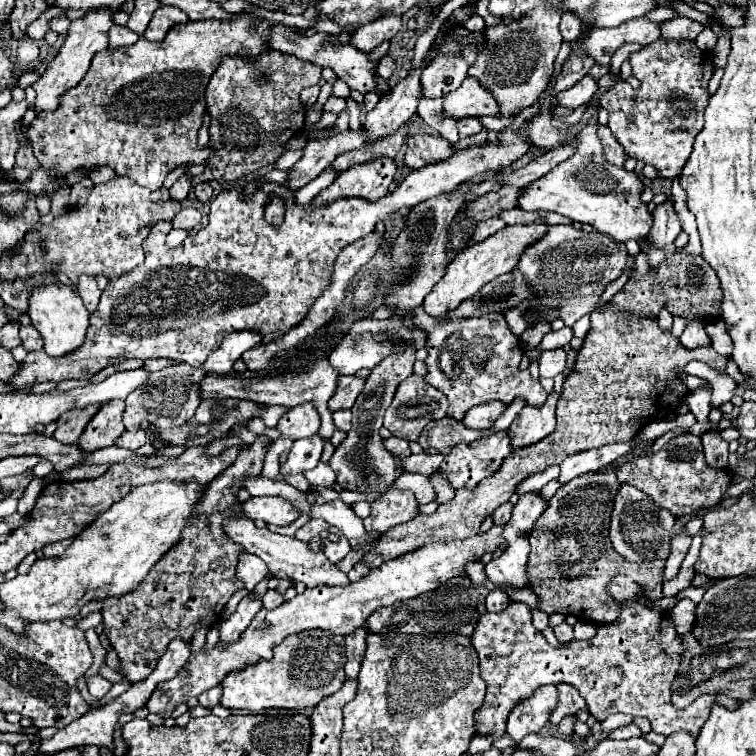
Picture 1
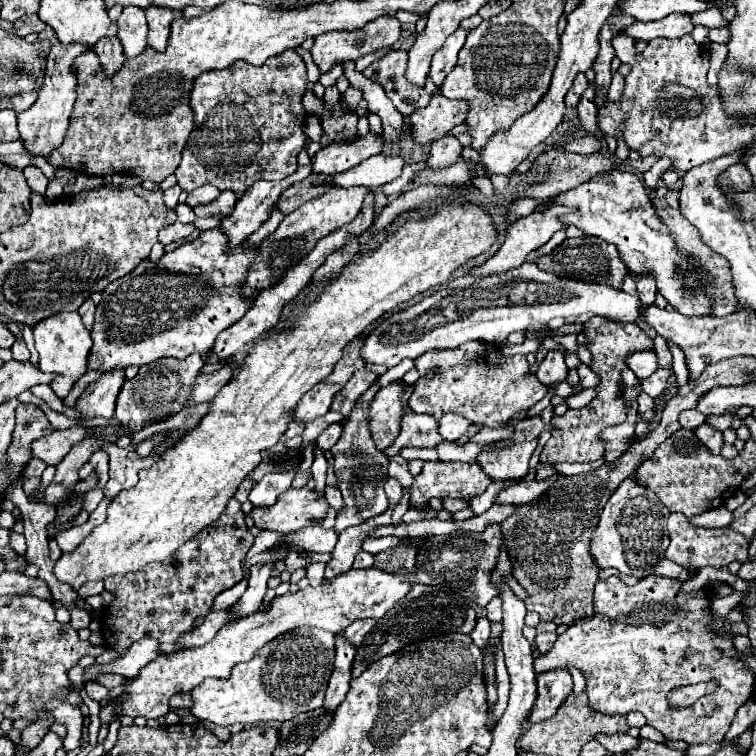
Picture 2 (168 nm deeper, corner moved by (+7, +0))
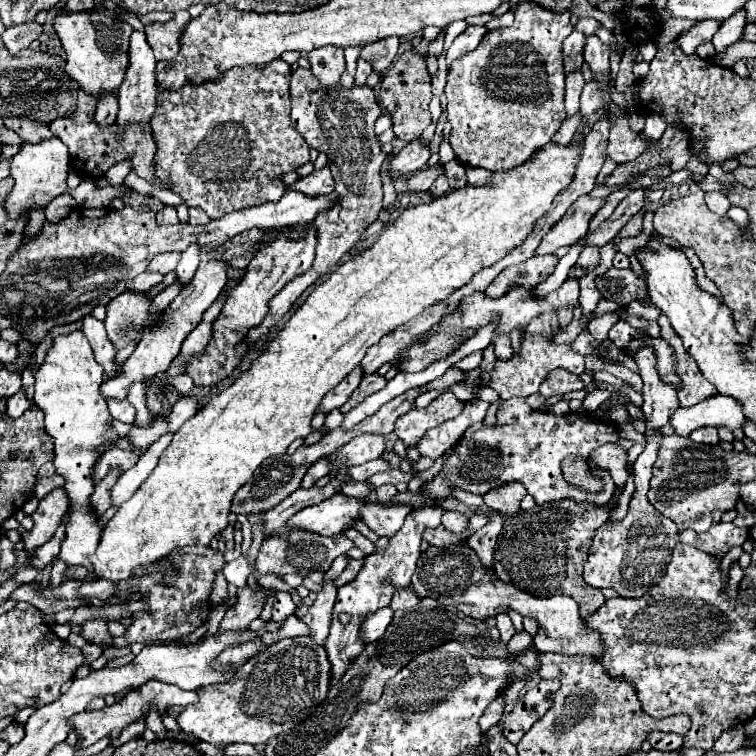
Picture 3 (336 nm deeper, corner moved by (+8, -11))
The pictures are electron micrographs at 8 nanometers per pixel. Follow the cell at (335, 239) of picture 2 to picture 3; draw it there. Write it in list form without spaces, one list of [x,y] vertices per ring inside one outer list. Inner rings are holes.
[[[298,67],[292,73],[290,101],[292,101],[292,125],[300,131],[300,135],[304,137],[310,149],[328,155],[328,167],[334,175],[334,191],[338,195],[338,203],[326,211],[320,211],[314,219],[314,227],[318,233],[318,247],[310,271],[294,277],[270,301],[270,311],[266,319],[258,327],[254,327],[248,335],[250,343],[264,337],[276,325],[276,319],[286,315],[292,309],[294,301],[312,283],[326,277],[340,261],[344,261],[344,257],[356,245],[356,241],[366,231],[366,227],[378,219],[378,213],[382,209],[380,167],[386,159],[386,153],[382,151],[382,143],[374,133],[374,123],[382,115],[374,89],[368,85],[342,87],[342,83],[336,83],[332,87],[322,87],[310,69]]]

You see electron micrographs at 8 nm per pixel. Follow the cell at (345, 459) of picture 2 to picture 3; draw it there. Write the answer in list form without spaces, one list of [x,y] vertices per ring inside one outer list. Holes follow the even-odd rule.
[[[370,487],[370,491],[372,493],[364,499],[366,505],[362,507],[362,519],[376,535],[390,539],[400,531],[402,521],[410,513],[410,507],[406,507],[406,505],[402,505],[402,507],[400,505],[392,505],[392,507],[378,505],[376,489]]]

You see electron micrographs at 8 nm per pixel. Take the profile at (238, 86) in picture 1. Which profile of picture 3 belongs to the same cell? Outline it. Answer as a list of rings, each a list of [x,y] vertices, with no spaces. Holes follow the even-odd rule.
[[[276,59],[276,61],[266,63],[262,67],[246,65],[246,67],[228,69],[224,73],[220,73],[216,79],[204,81],[200,85],[184,85],[178,91],[162,91],[158,95],[158,109],[156,109],[156,113],[150,121],[152,123],[152,137],[154,137],[154,143],[156,143],[154,175],[158,179],[166,179],[170,183],[170,191],[180,195],[188,207],[202,207],[208,213],[210,219],[220,219],[228,213],[242,211],[246,207],[256,207],[256,205],[262,205],[262,203],[268,203],[268,201],[276,203],[284,195],[284,183],[280,181],[280,177],[288,171],[296,171],[300,165],[310,161],[310,155],[308,155],[310,149],[308,149],[306,141],[302,139],[302,135],[292,127],[292,121],[290,121],[290,91],[288,91],[290,75],[292,75],[290,65],[284,63],[282,59]]]

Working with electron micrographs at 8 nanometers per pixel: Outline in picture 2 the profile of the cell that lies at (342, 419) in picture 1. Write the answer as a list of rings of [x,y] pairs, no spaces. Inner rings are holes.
[[[335,422],[335,424],[331,424],[321,436],[319,436],[319,440],[317,440],[317,444],[323,448],[323,450],[329,450],[337,440],[339,440],[339,436],[341,436],[341,432],[343,432],[343,428],[341,428],[341,422]]]

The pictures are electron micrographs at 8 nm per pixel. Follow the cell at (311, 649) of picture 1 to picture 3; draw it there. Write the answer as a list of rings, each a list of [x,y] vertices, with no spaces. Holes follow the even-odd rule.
[[[292,637],[282,639],[274,643],[270,649],[258,653],[256,657],[248,659],[234,675],[230,683],[222,685],[204,685],[198,687],[198,703],[188,705],[186,711],[182,711],[176,721],[180,731],[194,735],[198,741],[212,743],[218,749],[224,749],[230,743],[250,743],[260,745],[266,743],[270,737],[280,735],[282,731],[288,731],[290,727],[296,727],[326,699],[328,687],[330,687],[330,661],[324,647],[318,647],[318,643],[312,643],[310,637]]]

